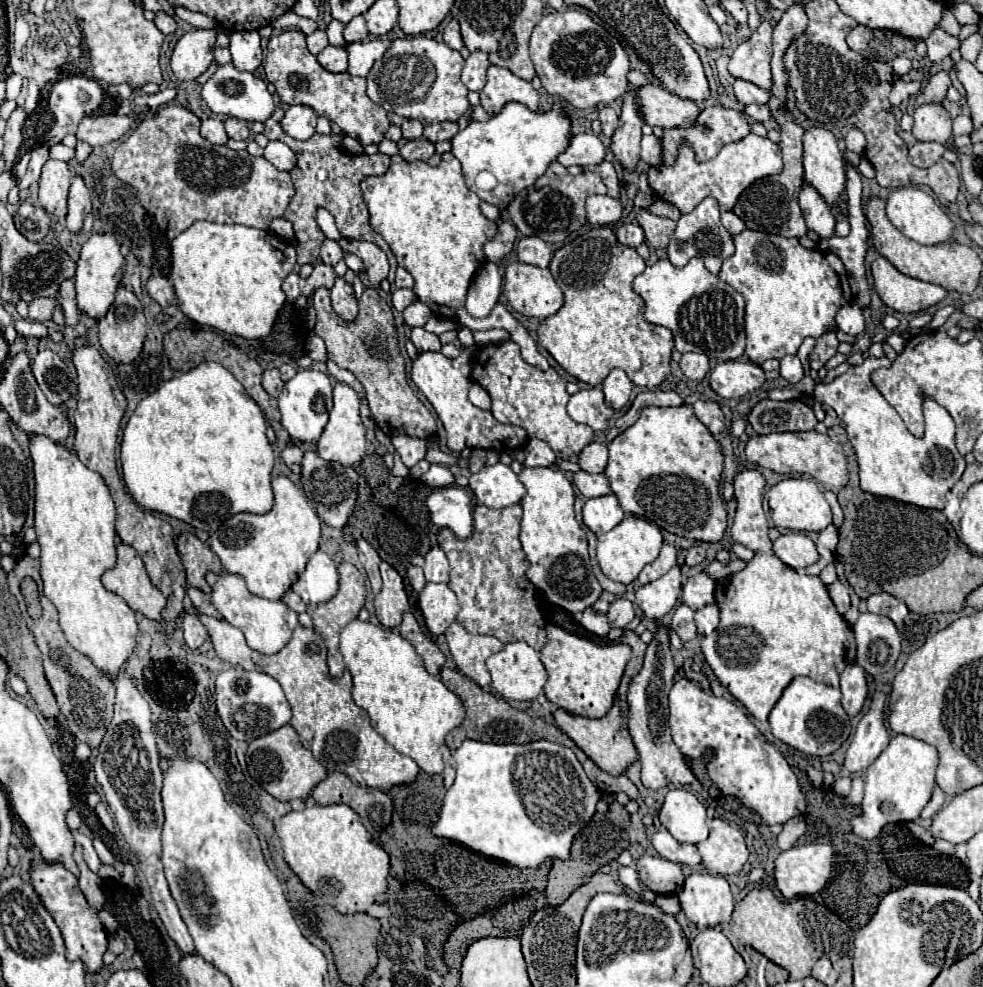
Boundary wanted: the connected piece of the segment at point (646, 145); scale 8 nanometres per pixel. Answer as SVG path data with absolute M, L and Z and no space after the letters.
M644 136L642 138L642 152L640 158L648 164L648 166L660 166L662 164L662 140L652 136Z

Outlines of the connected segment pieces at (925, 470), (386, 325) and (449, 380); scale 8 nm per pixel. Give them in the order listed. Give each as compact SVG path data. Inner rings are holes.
M882 356L882 358L866 358L860 366L852 366L848 372L844 372L842 376L836 376L832 382L818 382L814 388L814 398L826 406L832 406L834 412L838 414L838 418L842 420L842 426L848 432L848 440L854 446L856 458L858 458L858 466L860 466L860 488L864 492L870 492L874 496L882 496L882 498L892 498L892 500L900 500L906 504L920 506L920 508L934 508L934 510L942 510L944 508L944 494L960 480L966 462L964 456L956 450L954 444L954 422L950 418L950 414L938 406L936 402L928 404L926 410L926 432L922 438L916 438L908 432L908 428L904 426L902 418L898 416L898 412L884 400L884 396L874 388L874 384L870 382L870 374L876 368L888 368L892 362Z
M318 288L314 292L314 308L316 308L316 328L314 332L326 342L328 356L340 366L356 374L356 378L366 388L366 398L372 410L372 418L378 428L392 436L408 434L418 438L430 438L436 434L436 418L428 412L428 408L418 400L414 390L408 384L404 358L398 350L398 332L394 328L394 316L386 300L374 288L366 288L360 298L360 314L354 322L344 322L330 306L330 294L326 288Z
M466 348L460 352L458 358L450 360L442 356L440 352L422 352L414 364L412 364L412 382L418 386L418 390L428 398L428 402L434 406L438 418L442 420L446 428L446 446L452 452L462 452L464 448L484 448L484 450L498 450L498 452L510 452L516 448L522 448L528 440L526 430L518 426L504 426L500 424L490 412L484 412L470 404L468 390L470 390L470 356L474 348Z

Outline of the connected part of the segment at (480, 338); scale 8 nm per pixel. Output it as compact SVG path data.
M486 330L486 332L474 332L474 340L478 344L494 344L494 342L502 342L508 340L510 334L506 330Z

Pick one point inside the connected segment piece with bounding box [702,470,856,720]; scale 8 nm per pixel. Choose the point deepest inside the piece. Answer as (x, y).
(775, 624)

